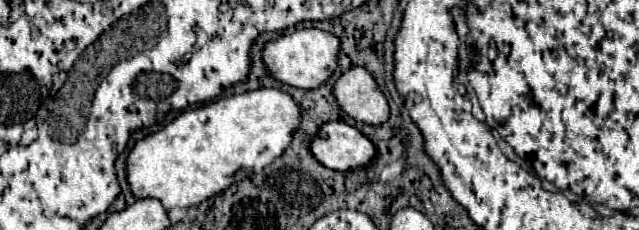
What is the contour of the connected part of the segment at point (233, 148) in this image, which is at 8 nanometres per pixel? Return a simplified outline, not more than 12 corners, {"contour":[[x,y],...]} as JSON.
{"contour":[[261,88],[135,142],[137,200],[197,206],[283,154],[299,106]]}

